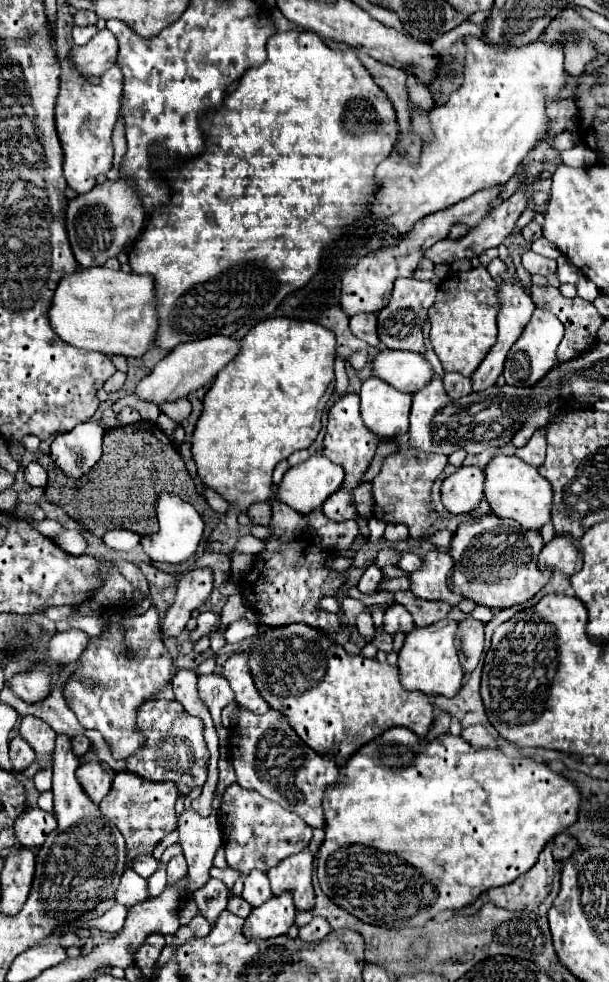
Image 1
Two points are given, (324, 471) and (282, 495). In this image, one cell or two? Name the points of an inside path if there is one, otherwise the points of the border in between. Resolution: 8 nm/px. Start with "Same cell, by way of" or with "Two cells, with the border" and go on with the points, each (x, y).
Same cell, by way of (325, 473), (298, 489)

